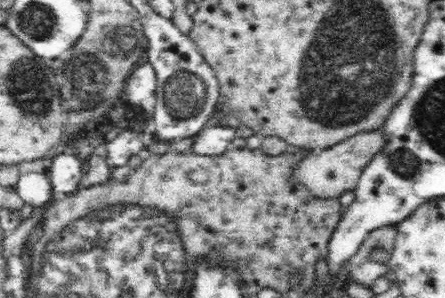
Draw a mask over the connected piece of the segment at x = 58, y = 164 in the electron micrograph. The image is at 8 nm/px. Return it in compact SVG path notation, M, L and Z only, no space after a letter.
M70 150L55 156L52 160L53 164L48 168L47 174L53 193L55 195L72 193L77 188L80 178L84 176L80 158L73 155Z

